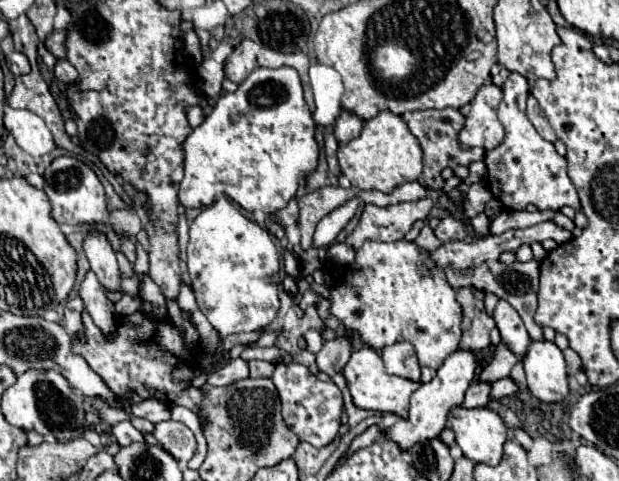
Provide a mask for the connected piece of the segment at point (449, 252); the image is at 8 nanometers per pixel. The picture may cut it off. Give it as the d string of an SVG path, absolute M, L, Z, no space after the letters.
M544 221L538 225L532 225L528 229L516 229L516 231L506 231L502 235L488 235L484 239L472 239L472 241L454 241L454 243L442 243L438 249L434 249L430 253L434 269L444 269L444 275L448 277L448 285L452 285L452 289L464 287L464 285L472 285L476 289L484 289L488 293L494 293L496 297L508 301L522 317L526 331L532 339L544 339L542 337L542 327L534 323L532 315L536 311L536 293L538 293L538 273L540 267L538 263L532 259L528 263L520 263L514 261L512 265L504 265L500 261L500 253L504 251L516 251L522 243L530 243L530 241L544 241L544 239L554 239L556 243L566 243L572 237L570 231L564 231L562 227L554 225L552 221Z

